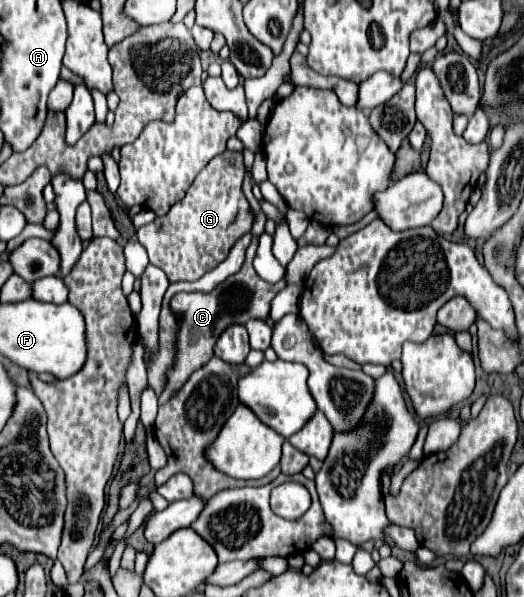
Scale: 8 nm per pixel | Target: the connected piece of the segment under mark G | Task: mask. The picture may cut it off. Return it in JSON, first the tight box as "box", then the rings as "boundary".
{"box":[136,151,254,283],"boundary":[[[226,151],[214,157],[198,173],[182,201],[178,201],[164,217],[156,217],[136,231],[138,241],[148,251],[150,263],[160,267],[170,283],[200,279],[228,257],[228,251],[238,237],[252,229],[254,215],[242,193],[244,173],[242,153]]]}

